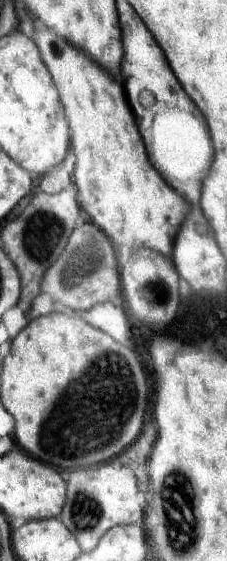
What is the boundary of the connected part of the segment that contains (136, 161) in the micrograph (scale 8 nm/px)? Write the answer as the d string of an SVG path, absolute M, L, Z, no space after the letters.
M37 17L29 19L43 60L49 62L48 69L56 85L61 86L60 97L68 115L69 130L73 130L72 145L77 162L74 183L81 210L85 210L86 216L91 216L91 220L115 242L127 244L129 248L141 244L161 254L169 254L173 238L181 220L189 214L189 208L151 166L131 105L123 92L121 76L107 74L89 55L55 34Z

